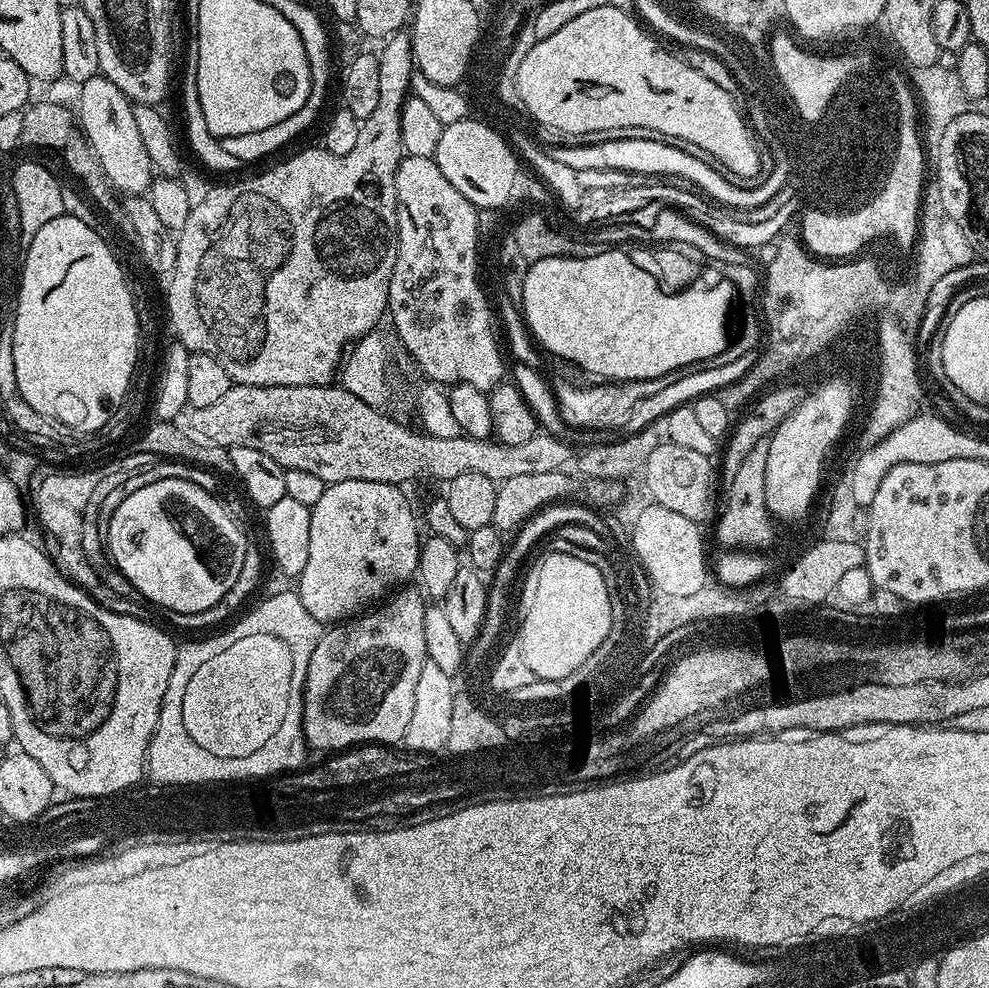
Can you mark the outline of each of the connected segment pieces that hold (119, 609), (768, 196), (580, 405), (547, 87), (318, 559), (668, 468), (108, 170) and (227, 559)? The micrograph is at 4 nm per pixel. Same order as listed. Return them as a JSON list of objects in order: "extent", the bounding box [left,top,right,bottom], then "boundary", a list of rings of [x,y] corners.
[{"extent":[36,466,134,614],"boundary":[[[92,466],[87,469],[87,472],[64,472],[61,476],[46,477],[36,488],[36,520],[40,523],[41,530],[44,531],[42,544],[52,565],[76,587],[83,588],[85,594],[91,596],[93,600],[102,598],[105,601],[101,605],[103,608],[109,608],[111,612],[118,614],[127,614],[134,610],[134,604],[122,598],[118,602],[114,594],[102,588],[80,552],[80,524],[82,524],[80,514],[94,484],[100,480],[100,476],[102,474],[98,474],[98,466]]]},{"extent":[551,140,785,214],"boundary":[[[615,140],[605,142],[603,146],[582,146],[581,148],[561,148],[559,146],[551,149],[552,157],[555,161],[562,162],[563,165],[570,166],[577,170],[602,170],[602,171],[628,171],[638,174],[656,175],[659,178],[672,178],[677,176],[680,180],[689,180],[701,193],[709,192],[711,199],[717,205],[728,210],[738,210],[748,214],[753,210],[759,210],[763,204],[772,204],[772,199],[782,184],[785,183],[782,170],[770,173],[770,178],[754,186],[753,189],[744,189],[742,186],[733,186],[731,182],[726,182],[718,170],[710,170],[710,166],[705,166],[703,162],[698,162],[698,158],[690,158],[690,154],[682,154],[682,150],[673,150],[671,146],[662,146],[662,142],[630,142],[629,140]]]},{"extent":[549,363,701,430],"boundary":[[[688,363],[680,366],[677,370],[667,371],[658,378],[626,381],[603,381],[596,382],[594,386],[580,386],[574,384],[566,377],[565,372],[558,368],[554,377],[549,377],[549,385],[556,396],[560,418],[567,427],[574,427],[574,430],[592,429],[621,429],[627,425],[627,416],[632,412],[634,406],[644,398],[658,394],[665,387],[677,383],[679,379],[686,378],[688,374],[697,373],[701,363]]]},{"extent":[522,6,757,176],"boundary":[[[598,6],[598,10],[586,10],[586,14],[578,14],[578,18],[566,22],[566,26],[562,26],[562,30],[558,30],[558,34],[550,34],[550,38],[535,41],[531,50],[526,54],[526,58],[522,60],[524,63],[522,102],[525,103],[527,115],[531,118],[533,116],[544,128],[557,128],[570,134],[586,134],[586,130],[618,130],[619,128],[645,128],[646,130],[658,130],[662,134],[674,134],[678,138],[686,138],[686,142],[694,142],[694,146],[698,146],[702,150],[710,150],[710,154],[714,154],[714,158],[718,158],[718,162],[722,162],[722,166],[728,166],[730,170],[742,174],[742,176],[752,176],[752,172],[757,172],[756,152],[754,146],[748,144],[746,130],[740,128],[740,116],[736,116],[736,112],[732,112],[732,104],[728,104],[728,96],[724,96],[724,92],[720,92],[720,88],[712,88],[712,84],[708,84],[708,80],[704,80],[704,76],[699,74],[698,67],[690,66],[686,61],[679,60],[674,53],[667,52],[659,44],[661,41],[655,35],[647,36],[631,20],[632,18],[629,13],[618,10],[614,6]]]},{"extent":[298,480,422,626],"boundary":[[[365,480],[338,482],[327,485],[322,498],[311,508],[310,558],[306,558],[306,570],[302,570],[298,578],[298,595],[302,606],[306,606],[321,625],[332,626],[363,613],[416,576],[422,535],[416,529],[416,516],[407,498],[400,492],[403,491],[395,484]]]},{"extent":[642,442,718,525],"boundary":[[[661,442],[647,458],[642,471],[644,484],[652,495],[651,503],[666,506],[666,510],[674,510],[674,514],[682,514],[682,518],[690,518],[690,522],[695,524],[707,525],[707,520],[711,521],[718,512],[716,468],[712,463],[711,456],[698,454],[686,446]]]},{"extent":[74,74,154,196],"boundary":[[[99,74],[79,85],[78,92],[80,101],[74,104],[74,108],[78,113],[80,131],[88,139],[109,184],[117,193],[128,196],[147,193],[154,179],[154,169],[150,154],[146,154],[146,146],[138,135],[138,125],[134,123],[133,101],[122,94],[114,82]]]},{"extent":[106,480,250,614],"boundary":[[[162,480],[134,490],[114,510],[106,525],[106,547],[113,564],[145,595],[157,609],[169,608],[183,614],[206,610],[228,593],[242,570],[244,551],[250,547],[244,541],[232,516],[216,501],[213,493],[185,480]]]}]

